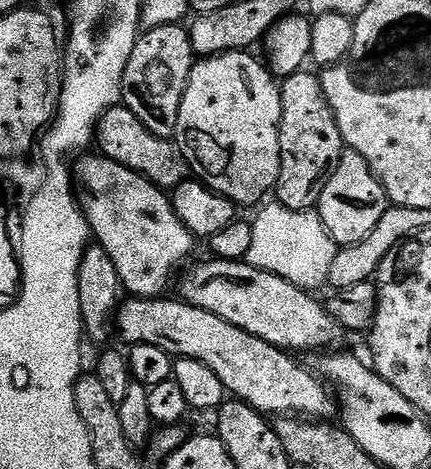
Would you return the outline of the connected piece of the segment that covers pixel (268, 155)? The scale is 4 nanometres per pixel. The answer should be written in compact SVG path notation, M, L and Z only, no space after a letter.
M231 51L195 60L180 103L176 134L189 172L238 207L257 206L275 192L282 158L282 90L274 74L252 54Z

